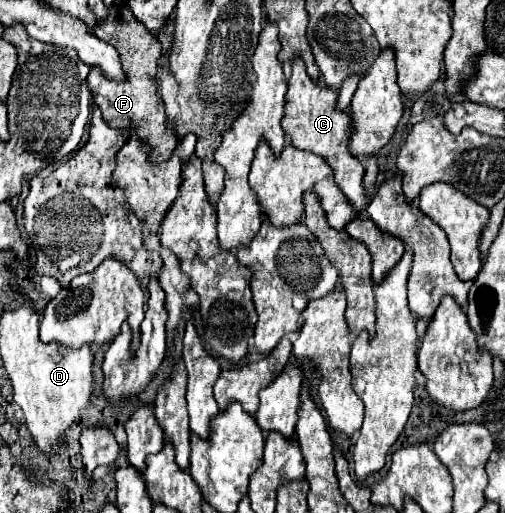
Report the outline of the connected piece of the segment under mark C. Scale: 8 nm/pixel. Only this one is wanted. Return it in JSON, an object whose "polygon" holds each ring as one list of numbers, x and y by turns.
{"polygon":[[295,58,295,62,291,62,287,106,285,106,285,116,281,120,281,126,295,148,315,152,329,162,329,166,335,170,337,186,343,190,343,194,349,198,355,210,363,214,367,208,367,198,363,190,363,164,347,150,347,130,351,130,349,126,351,110,337,108,337,94,339,90,331,90,331,86,311,80,311,76,305,72,303,60]]}

